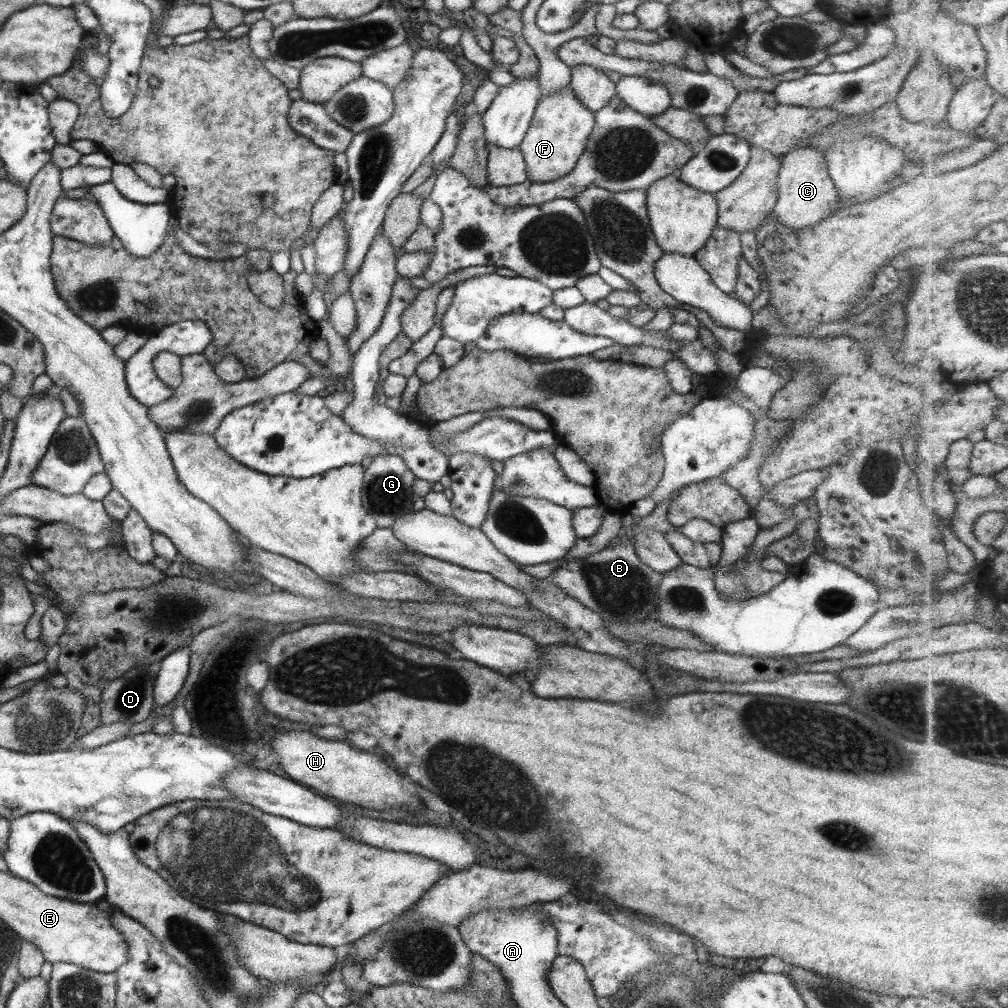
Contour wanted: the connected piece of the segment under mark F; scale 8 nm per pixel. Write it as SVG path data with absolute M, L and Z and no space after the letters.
M570 84L561 87L554 93L539 97L529 128L517 146L523 153L526 166L525 174L528 176L529 182L556 181L571 172L585 148L587 137L593 125L593 113L583 107L575 98Z

